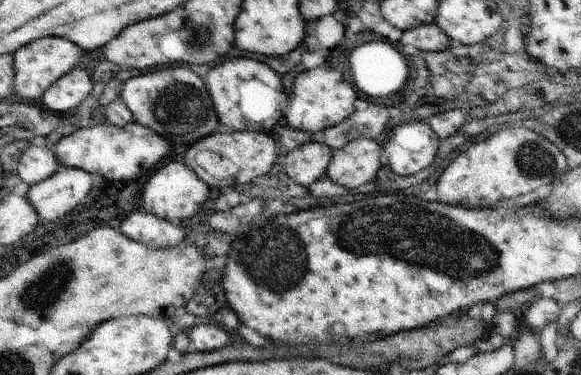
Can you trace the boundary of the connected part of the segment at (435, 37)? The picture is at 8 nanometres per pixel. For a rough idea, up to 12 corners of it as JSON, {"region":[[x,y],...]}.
{"region":[[434,22],[403,31],[400,43],[423,52],[451,47]]}

